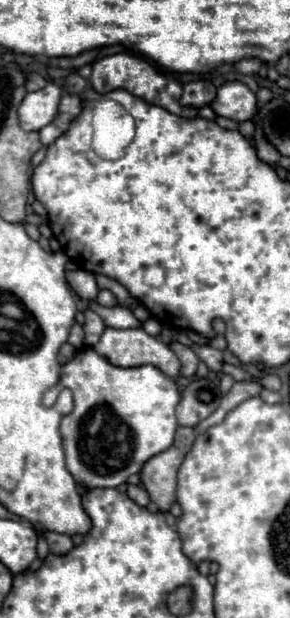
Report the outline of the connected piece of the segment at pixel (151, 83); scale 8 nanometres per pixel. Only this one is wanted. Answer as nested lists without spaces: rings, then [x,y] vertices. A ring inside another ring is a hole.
[[[129,51],[106,56],[102,60],[93,62],[90,86],[98,94],[108,94],[112,90],[122,88],[122,90],[128,90],[130,94],[134,94],[134,96],[138,96],[138,98],[142,98],[142,100],[146,100],[150,104],[156,104],[160,108],[166,108],[172,114],[178,114],[178,116],[184,116],[184,118],[196,118],[198,116],[198,112],[194,108],[180,106],[178,100],[182,96],[182,86],[180,86],[180,82],[174,76],[170,76],[166,72],[160,72],[148,60]]]

